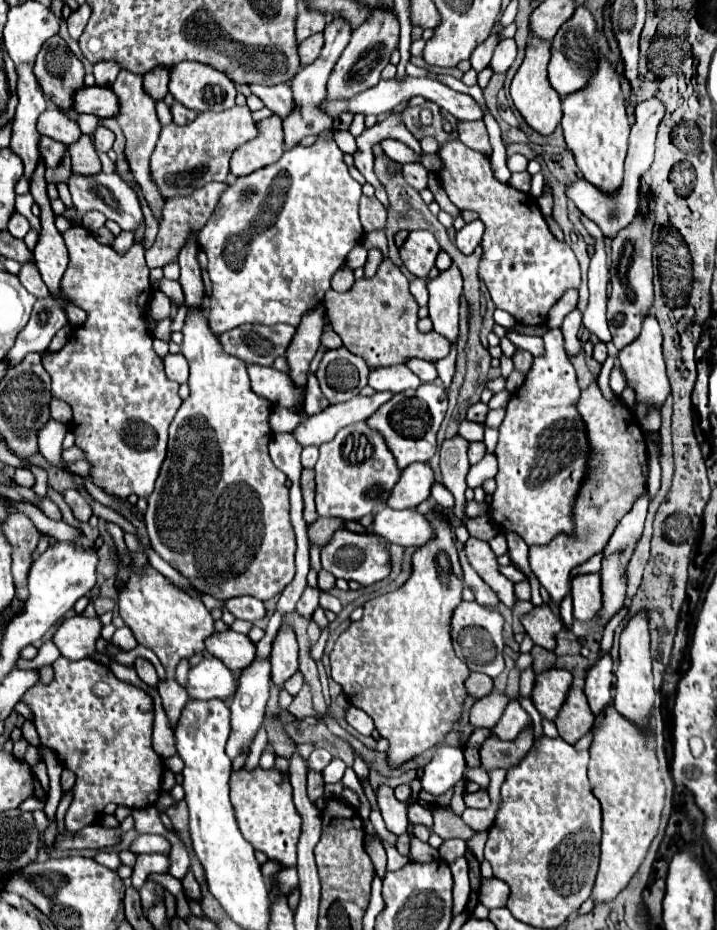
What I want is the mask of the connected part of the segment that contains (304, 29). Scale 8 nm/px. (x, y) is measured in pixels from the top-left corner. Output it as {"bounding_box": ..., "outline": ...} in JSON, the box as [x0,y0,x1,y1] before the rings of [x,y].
{"bounding_box":[297,9,325,43],"outline":[[[303,9],[297,17],[297,41],[301,43],[303,39],[307,39],[313,33],[321,33],[325,27],[325,15],[321,15],[319,11],[313,9]]]}

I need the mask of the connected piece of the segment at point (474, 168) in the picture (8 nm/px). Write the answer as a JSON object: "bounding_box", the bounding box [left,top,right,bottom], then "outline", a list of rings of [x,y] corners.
{"bounding_box":[435,139,579,325],"outline":[[[451,139],[439,147],[441,169],[435,173],[441,187],[449,195],[449,199],[461,209],[469,209],[479,213],[479,219],[485,223],[483,235],[483,257],[479,263],[479,279],[487,285],[489,295],[497,309],[511,313],[521,325],[545,325],[549,309],[557,303],[557,299],[571,287],[579,287],[579,263],[575,253],[565,241],[557,241],[551,233],[541,209],[537,207],[537,199],[513,189],[509,183],[501,183],[493,175],[491,159],[475,149],[469,149],[459,139]]]}

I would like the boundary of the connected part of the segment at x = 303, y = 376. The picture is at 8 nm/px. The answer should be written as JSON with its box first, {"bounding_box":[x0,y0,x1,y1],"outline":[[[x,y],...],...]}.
{"bounding_box":[285,307,323,387],"outline":[[[315,307],[313,311],[309,311],[301,325],[297,327],[297,333],[293,337],[293,343],[289,345],[285,357],[289,363],[289,377],[299,385],[305,387],[307,383],[307,371],[309,371],[309,363],[315,357],[319,345],[321,345],[321,333],[323,333],[323,307]]]}

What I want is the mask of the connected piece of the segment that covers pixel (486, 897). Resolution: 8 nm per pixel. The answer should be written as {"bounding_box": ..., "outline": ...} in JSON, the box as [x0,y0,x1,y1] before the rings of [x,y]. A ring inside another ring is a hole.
{"bounding_box":[478,877,509,909],"outline":[[[489,877],[481,879],[481,885],[478,892],[478,900],[487,909],[495,909],[495,907],[505,907],[507,897],[509,897],[509,885],[497,877]]]}

